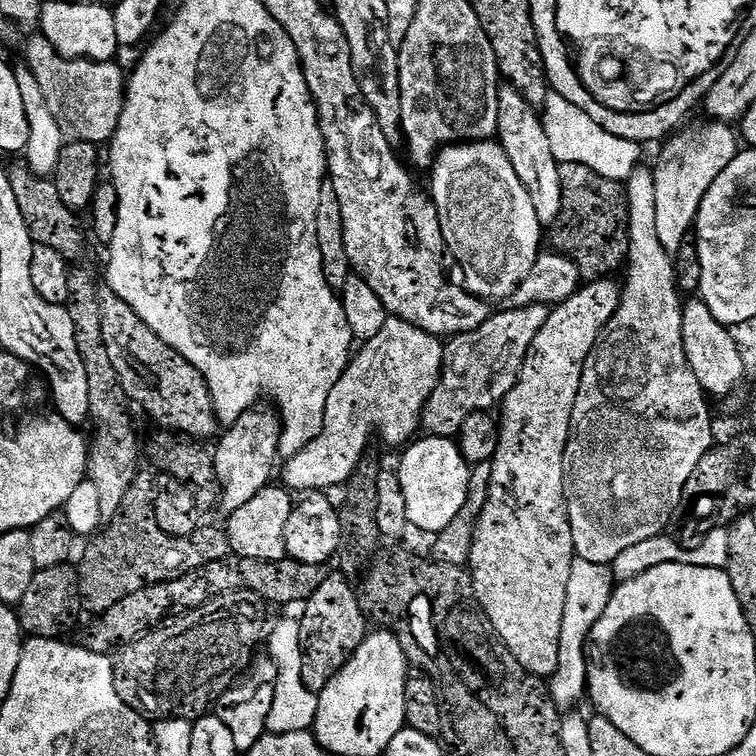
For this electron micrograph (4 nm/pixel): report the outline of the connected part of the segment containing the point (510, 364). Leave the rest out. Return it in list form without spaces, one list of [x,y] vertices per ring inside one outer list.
[[[544,304],[503,308],[493,311],[488,319],[475,325],[477,328],[473,332],[455,341],[456,349],[453,352],[451,349],[440,386],[426,409],[427,419],[437,420],[440,424],[463,425],[468,416],[485,409],[490,400],[503,401],[514,387],[532,351],[534,338],[538,338],[538,332],[546,326],[550,308]]]

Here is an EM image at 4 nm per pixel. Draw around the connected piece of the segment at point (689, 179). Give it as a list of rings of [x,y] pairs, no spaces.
[[[708,122],[701,128],[688,128],[680,132],[664,148],[660,165],[654,168],[657,190],[657,220],[665,233],[680,236],[695,225],[700,215],[702,198],[714,186],[718,174],[730,166],[738,151],[736,132],[728,122]]]

